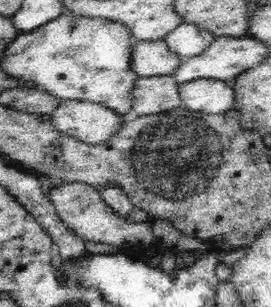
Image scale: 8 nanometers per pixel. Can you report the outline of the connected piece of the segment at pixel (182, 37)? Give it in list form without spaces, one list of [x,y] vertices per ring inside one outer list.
[[[182,22],[163,37],[163,43],[167,44],[173,54],[185,59],[197,55],[214,38],[213,34],[205,29],[200,29],[193,23]]]

